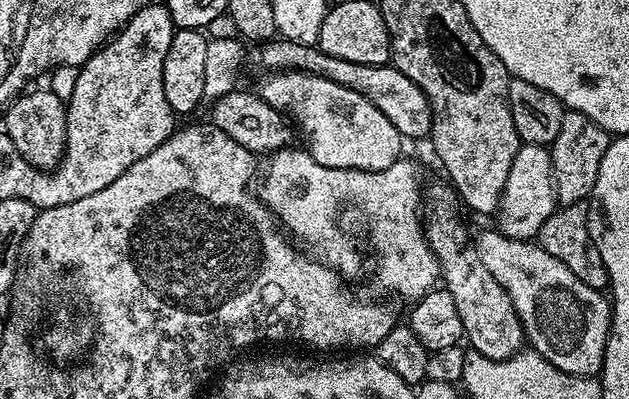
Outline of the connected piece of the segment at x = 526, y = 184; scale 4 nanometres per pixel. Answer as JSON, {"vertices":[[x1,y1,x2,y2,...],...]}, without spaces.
{"vertices":[[521,144,514,163,510,163,510,175,500,196,500,207,494,214,499,232,519,241,527,241,539,234,542,223,558,208,556,180,552,174,552,154,543,145]]}

